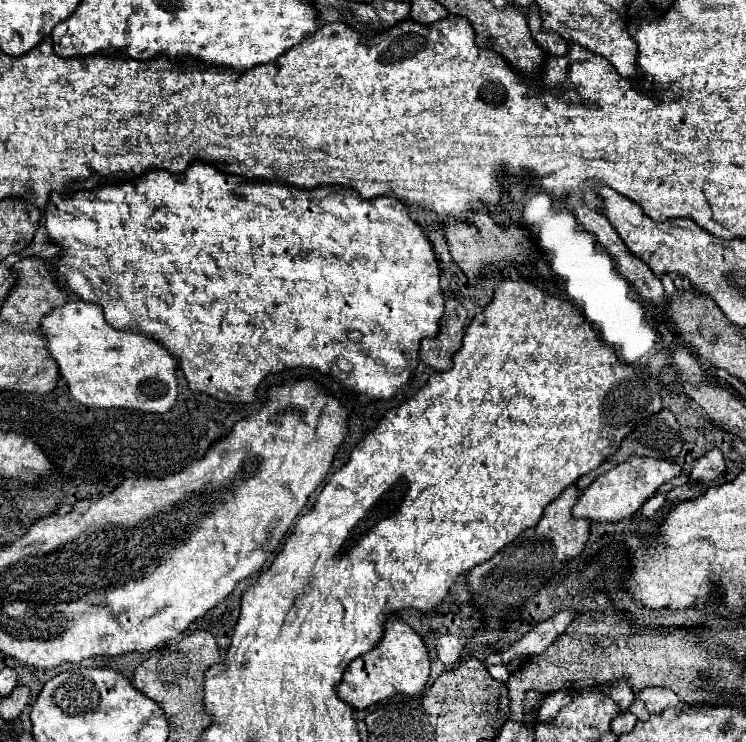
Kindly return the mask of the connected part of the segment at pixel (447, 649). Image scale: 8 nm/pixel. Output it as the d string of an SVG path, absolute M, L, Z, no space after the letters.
M443 636L439 642L437 642L437 656L443 664L451 666L457 662L459 654L461 654L461 648L463 648L463 642L455 636Z

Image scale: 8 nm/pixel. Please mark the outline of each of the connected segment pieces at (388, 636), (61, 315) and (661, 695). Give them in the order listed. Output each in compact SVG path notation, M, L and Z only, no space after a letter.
M387 620L383 624L383 638L375 650L355 658L347 666L343 680L337 686L337 694L343 702L357 710L363 710L393 694L417 694L427 684L429 664L429 650L419 634L403 620Z
M69 300L43 318L43 336L51 356L67 380L71 396L91 408L129 408L167 412L177 400L177 362L153 338L137 332L119 332L103 318L99 304Z
M643 688L635 692L635 698L641 700L651 714L659 714L665 708L675 708L675 710L683 708L683 702L679 700L679 696L669 688Z

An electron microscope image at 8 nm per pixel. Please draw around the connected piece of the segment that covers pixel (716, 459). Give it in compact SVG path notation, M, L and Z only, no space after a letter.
M713 448L711 452L707 452L703 458L695 460L693 470L689 474L689 482L691 484L711 484L717 476L721 476L725 472L725 460L719 448Z

